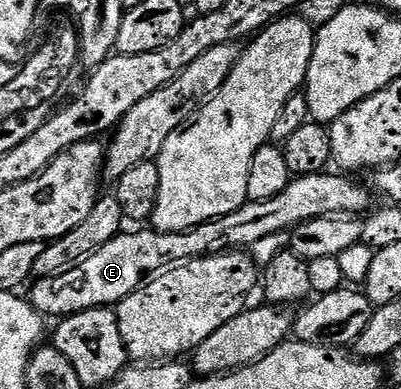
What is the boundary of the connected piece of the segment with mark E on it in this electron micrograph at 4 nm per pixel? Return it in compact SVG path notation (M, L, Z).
M326 170L306 176L293 176L283 194L275 194L275 198L270 200L249 200L239 210L220 216L218 220L208 220L185 232L122 231L121 235L111 238L107 246L95 250L72 268L54 276L34 279L28 289L27 299L35 311L45 318L64 318L83 310L116 306L150 278L174 267L178 262L214 256L220 252L249 250L255 242L259 242L259 238L267 238L267 234L289 232L308 220L368 213L371 208L370 189L364 183L356 184L353 181L356 179L348 175L332 176L331 173Z

